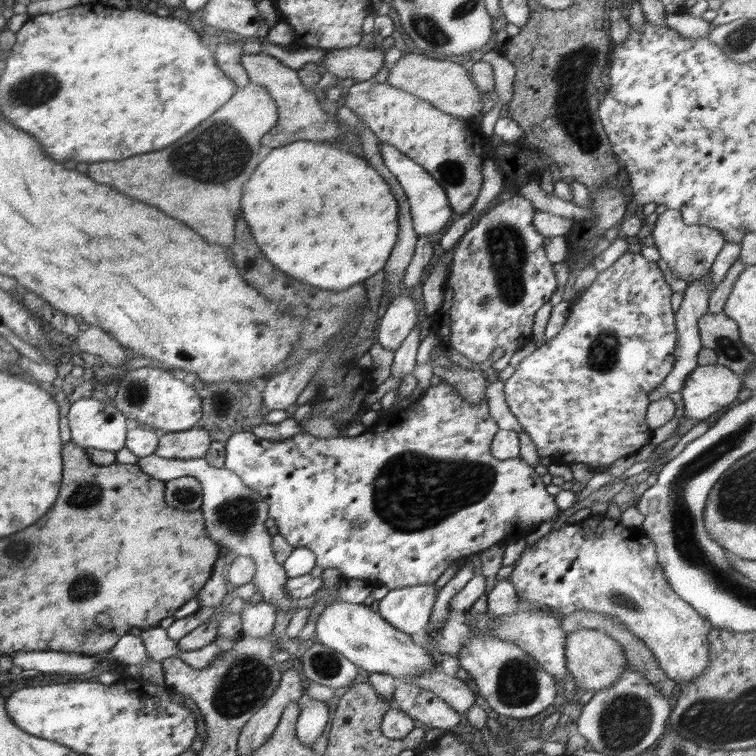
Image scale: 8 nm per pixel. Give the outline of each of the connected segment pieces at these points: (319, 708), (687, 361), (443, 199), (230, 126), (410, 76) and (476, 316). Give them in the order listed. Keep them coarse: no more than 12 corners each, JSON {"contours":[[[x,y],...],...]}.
{"contours":[[[302,693],[295,734],[309,748],[323,734],[326,703]],[[709,274],[682,294],[675,312],[674,366],[661,385],[682,393],[698,368],[698,322],[709,313]],[[382,142],[409,202],[413,229],[438,234],[454,209],[420,164]],[[249,82],[160,152],[88,176],[230,248],[276,101]],[[403,53],[386,82],[456,118],[488,97],[459,63]],[[532,201],[455,247],[443,343],[504,370],[558,286]]]}

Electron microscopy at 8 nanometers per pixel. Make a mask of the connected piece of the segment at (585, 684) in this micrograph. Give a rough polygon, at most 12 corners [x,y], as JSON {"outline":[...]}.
{"outline":[[604,630],[567,634],[566,668],[587,691],[618,681],[624,648]]}

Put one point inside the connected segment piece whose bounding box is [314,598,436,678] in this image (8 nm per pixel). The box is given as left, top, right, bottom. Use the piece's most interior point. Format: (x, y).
(361, 635)

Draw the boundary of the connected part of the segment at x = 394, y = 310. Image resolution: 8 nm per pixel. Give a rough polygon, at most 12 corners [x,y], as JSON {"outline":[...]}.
{"outline":[[402,294],[379,320],[378,344],[395,351],[414,329],[417,304]]}

